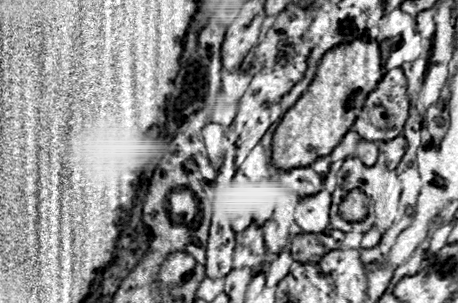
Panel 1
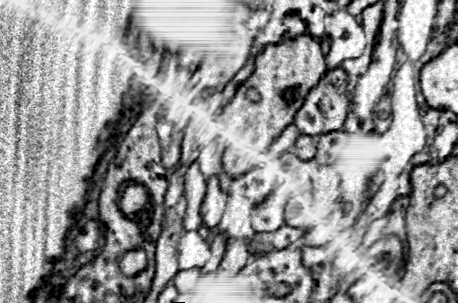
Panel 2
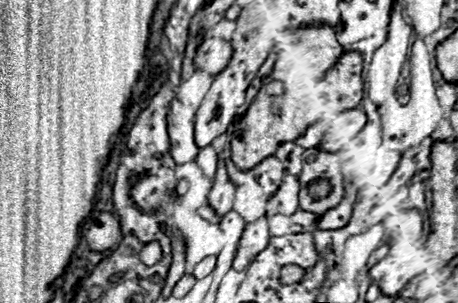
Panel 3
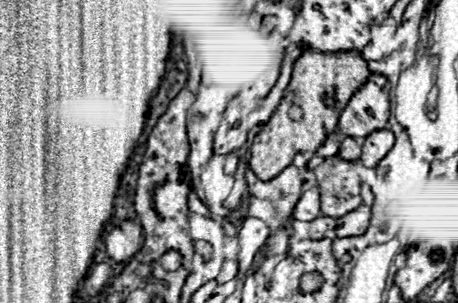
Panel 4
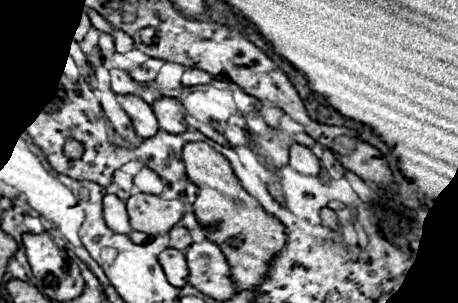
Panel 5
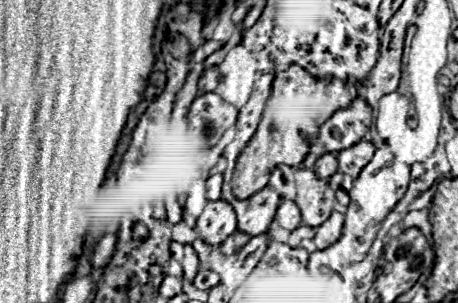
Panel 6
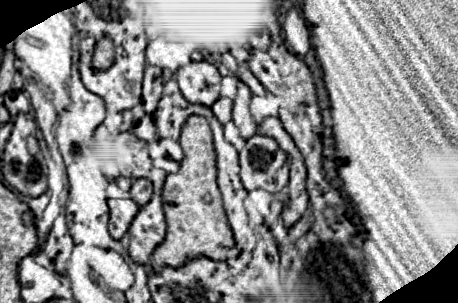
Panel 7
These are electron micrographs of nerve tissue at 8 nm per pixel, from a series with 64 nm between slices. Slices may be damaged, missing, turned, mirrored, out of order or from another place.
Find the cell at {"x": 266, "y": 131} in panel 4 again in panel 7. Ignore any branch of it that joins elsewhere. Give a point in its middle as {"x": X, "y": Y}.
{"x": 194, "y": 212}

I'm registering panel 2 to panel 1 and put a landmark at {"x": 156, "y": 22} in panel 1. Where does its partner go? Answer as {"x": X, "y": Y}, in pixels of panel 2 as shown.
{"x": 100, "y": 8}

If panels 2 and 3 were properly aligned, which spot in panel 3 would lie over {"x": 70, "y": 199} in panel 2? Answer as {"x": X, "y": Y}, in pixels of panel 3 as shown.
{"x": 84, "y": 194}

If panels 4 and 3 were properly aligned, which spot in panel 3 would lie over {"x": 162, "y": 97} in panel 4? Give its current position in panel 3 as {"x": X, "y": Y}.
{"x": 142, "y": 89}

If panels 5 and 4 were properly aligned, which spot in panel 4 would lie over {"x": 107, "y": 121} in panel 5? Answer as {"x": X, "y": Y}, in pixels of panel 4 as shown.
{"x": 269, "y": 264}

